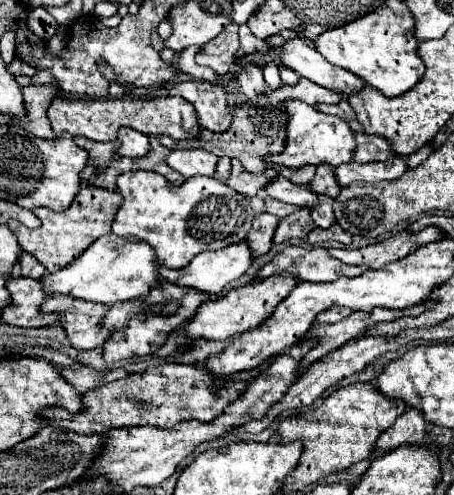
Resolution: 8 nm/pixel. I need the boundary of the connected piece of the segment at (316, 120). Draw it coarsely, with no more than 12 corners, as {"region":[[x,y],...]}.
{"region":[[290,100],[288,144],[268,164],[352,162],[350,126]]}

